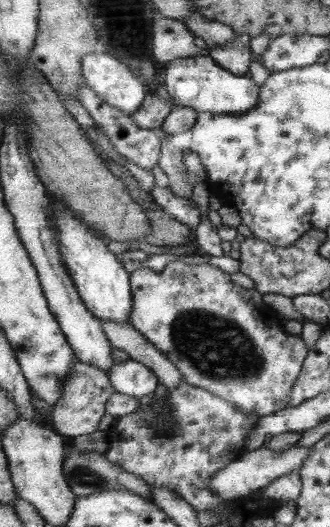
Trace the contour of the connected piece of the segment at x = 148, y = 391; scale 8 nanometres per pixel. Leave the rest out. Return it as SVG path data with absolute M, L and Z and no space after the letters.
M132 360L115 364L109 371L109 377L116 391L136 400L152 395L158 383L155 374L148 367Z

